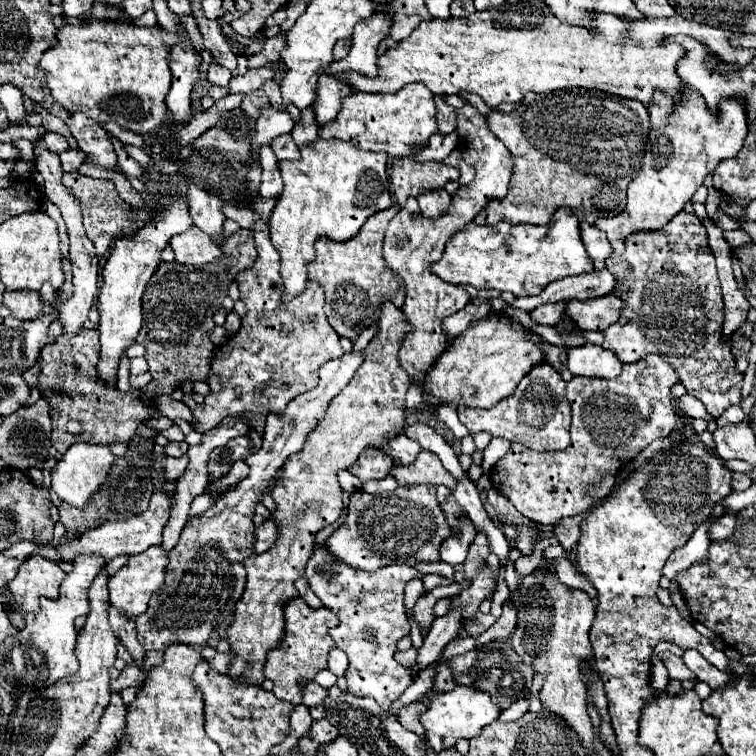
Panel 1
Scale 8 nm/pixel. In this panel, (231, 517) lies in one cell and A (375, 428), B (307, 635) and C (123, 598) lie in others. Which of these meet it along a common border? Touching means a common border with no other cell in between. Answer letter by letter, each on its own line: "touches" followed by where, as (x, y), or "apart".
A: touches (319, 423)
B: apart
C: touches (156, 590)

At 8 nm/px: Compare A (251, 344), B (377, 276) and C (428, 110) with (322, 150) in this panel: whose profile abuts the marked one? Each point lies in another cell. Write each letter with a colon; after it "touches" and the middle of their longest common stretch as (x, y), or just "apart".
A: touches (279, 267)
B: touches (342, 240)
C: touches (356, 146)

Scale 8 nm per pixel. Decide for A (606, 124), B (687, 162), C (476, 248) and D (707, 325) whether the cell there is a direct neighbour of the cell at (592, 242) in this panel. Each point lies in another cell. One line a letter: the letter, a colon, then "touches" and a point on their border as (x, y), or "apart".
A: touches (587, 221)
B: touches (606, 236)
C: touches (585, 247)
D: touches (606, 258)

